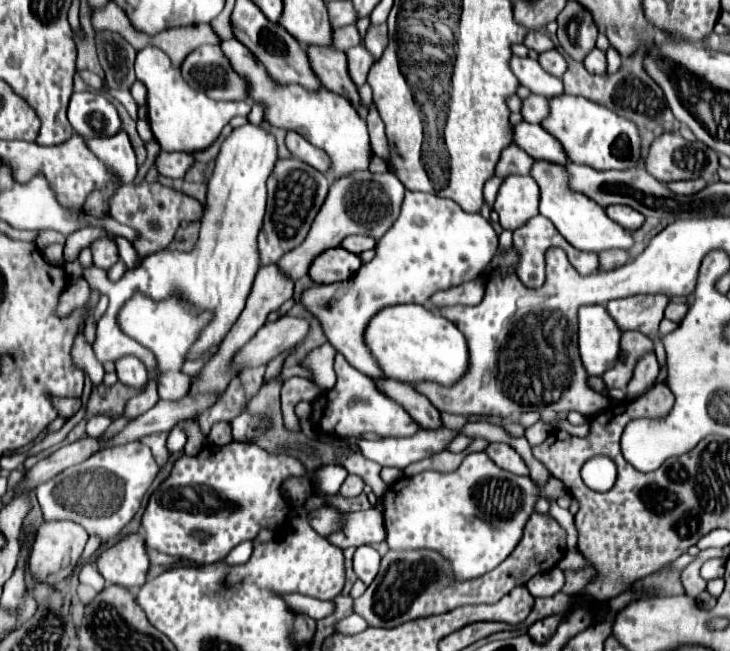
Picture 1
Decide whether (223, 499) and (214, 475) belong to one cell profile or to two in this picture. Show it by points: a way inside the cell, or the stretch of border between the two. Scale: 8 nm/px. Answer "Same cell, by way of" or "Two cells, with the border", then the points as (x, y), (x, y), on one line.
Same cell, by way of (220, 485)

